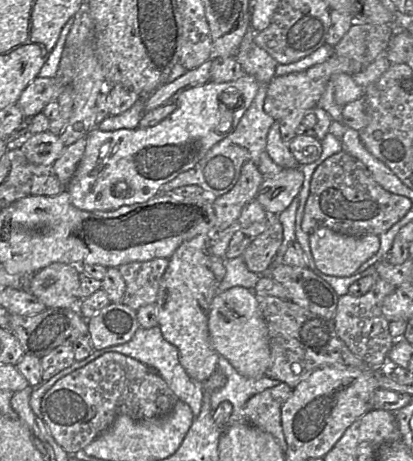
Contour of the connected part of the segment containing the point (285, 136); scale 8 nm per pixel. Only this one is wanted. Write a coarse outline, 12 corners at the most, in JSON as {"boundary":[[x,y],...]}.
{"boundary":[[333,54],[302,72],[274,76],[263,109],[288,146],[332,75],[347,60]]}

